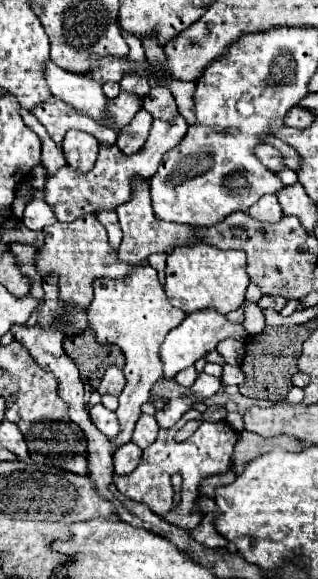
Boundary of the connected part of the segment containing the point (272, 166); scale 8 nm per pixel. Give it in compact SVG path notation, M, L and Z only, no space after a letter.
M258 144L258 148L254 148L254 156L258 156L258 160L272 172L280 170L284 166L284 160L280 156L280 152L274 146L268 144Z

